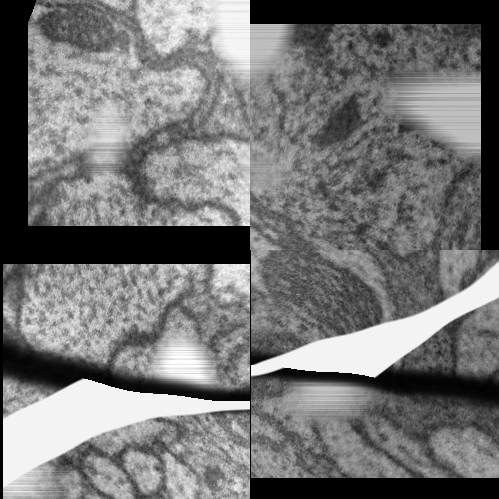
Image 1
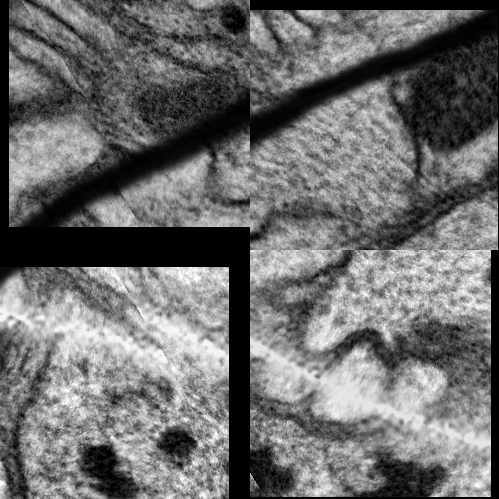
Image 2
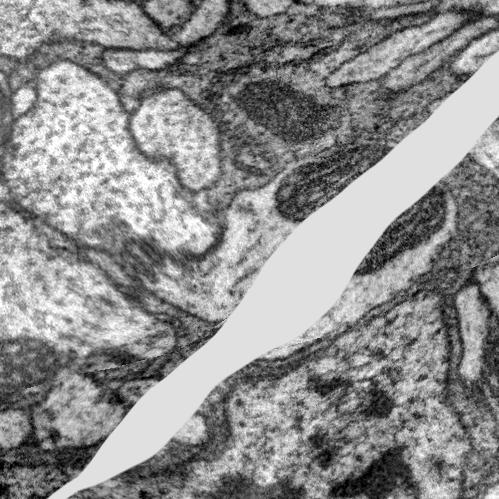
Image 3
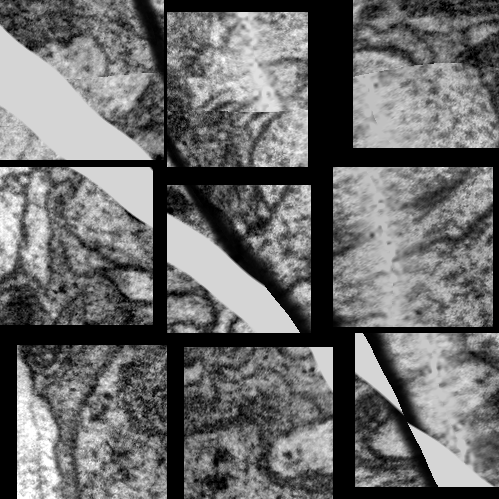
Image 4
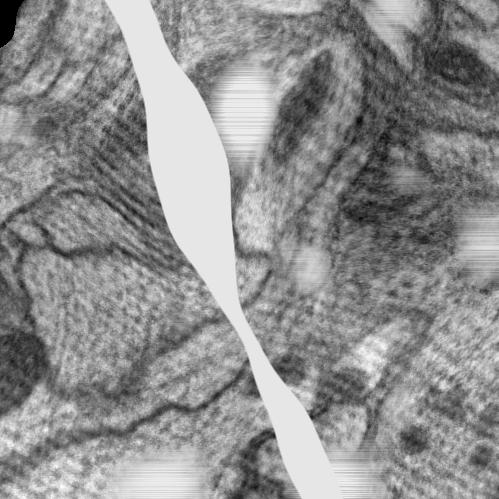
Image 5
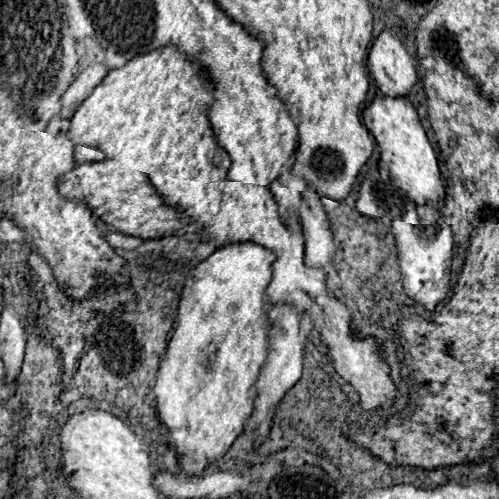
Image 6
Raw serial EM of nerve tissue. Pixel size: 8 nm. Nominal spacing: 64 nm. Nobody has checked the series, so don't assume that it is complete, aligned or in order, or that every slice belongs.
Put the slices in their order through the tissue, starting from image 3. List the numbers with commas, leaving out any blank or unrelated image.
3, 1, 2, 5, 4, 6

